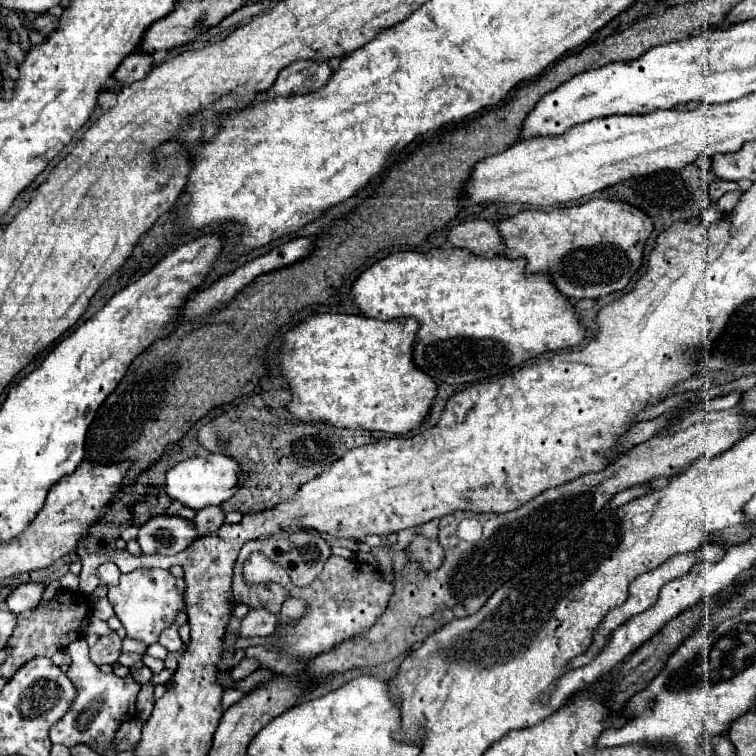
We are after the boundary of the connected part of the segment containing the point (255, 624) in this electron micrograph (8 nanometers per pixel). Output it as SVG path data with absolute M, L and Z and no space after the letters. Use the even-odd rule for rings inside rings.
M259 607L247 613L239 631L241 631L241 637L257 637L257 635L267 637L267 635L273 635L275 625L277 625L277 615Z

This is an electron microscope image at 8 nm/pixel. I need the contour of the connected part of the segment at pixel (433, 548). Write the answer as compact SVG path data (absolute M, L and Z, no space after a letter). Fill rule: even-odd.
M417 533L409 547L413 549L411 559L413 561L421 561L423 571L433 571L433 569L441 567L445 555L443 555L443 549L441 549L437 539L431 541L431 539L425 539L421 533Z

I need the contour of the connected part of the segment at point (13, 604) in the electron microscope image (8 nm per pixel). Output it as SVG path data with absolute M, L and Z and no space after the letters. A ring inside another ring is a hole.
M21 583L17 585L11 595L7 597L7 609L15 615L27 611L27 609L33 609L45 593L45 585L43 583Z

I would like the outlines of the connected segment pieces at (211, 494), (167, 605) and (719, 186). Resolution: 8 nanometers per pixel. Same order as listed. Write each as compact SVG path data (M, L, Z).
M209 453L209 455L199 455L193 459L181 461L173 469L169 469L165 491L169 497L199 511L199 509L205 509L209 505L221 505L223 501L231 499L237 493L239 485L241 485L239 463L233 457L221 455L221 453Z
M135 569L131 573L121 575L117 585L109 585L109 603L113 605L113 611L117 619L127 629L127 637L133 637L137 641L143 641L145 645L151 645L159 639L159 633L175 621L175 613L185 613L185 581L173 577L165 569Z
M715 181L709 187L709 195L713 201L719 201L721 195L725 195L727 191L735 191L735 189L741 189L741 185L739 183L727 183L727 181Z

